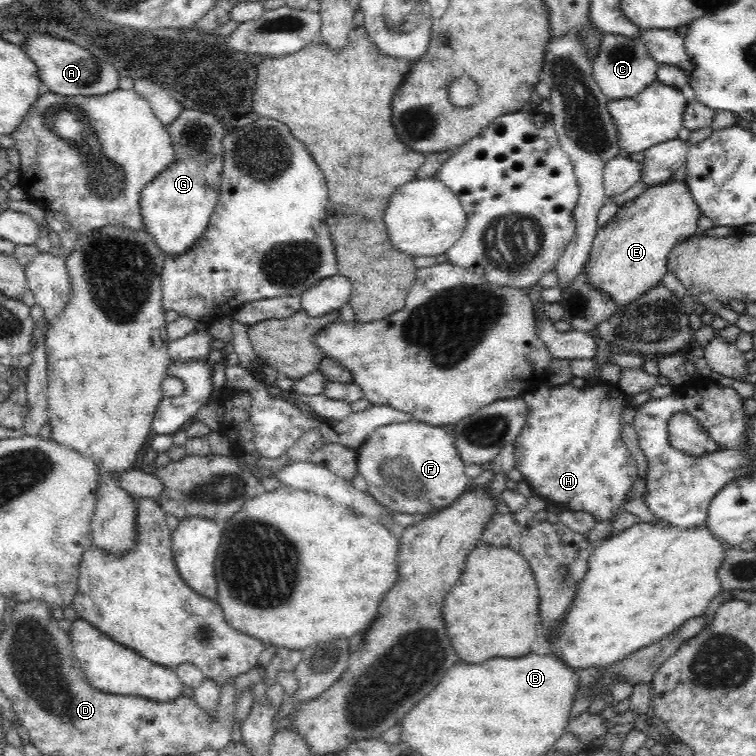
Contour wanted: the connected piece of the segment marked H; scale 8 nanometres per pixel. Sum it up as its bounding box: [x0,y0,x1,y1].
[513,381,638,522]

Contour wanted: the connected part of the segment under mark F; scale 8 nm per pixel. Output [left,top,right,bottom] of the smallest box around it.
[356,421,469,517]

